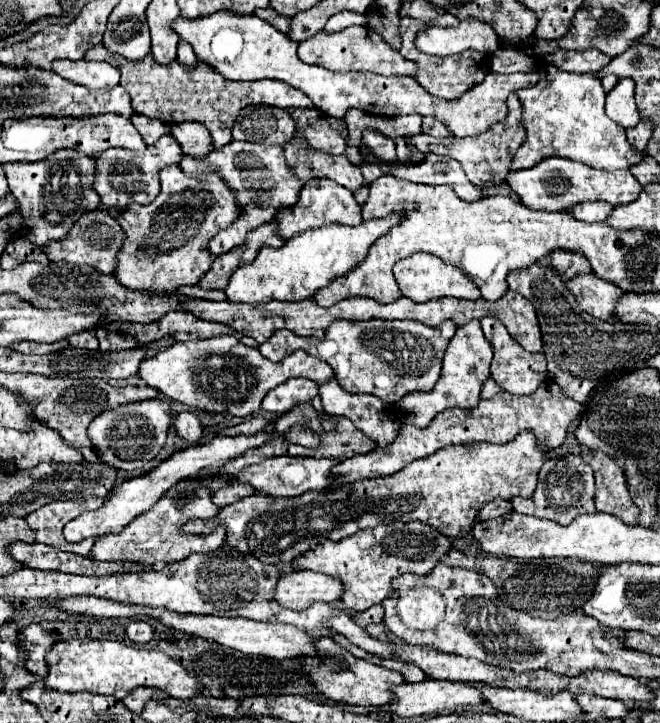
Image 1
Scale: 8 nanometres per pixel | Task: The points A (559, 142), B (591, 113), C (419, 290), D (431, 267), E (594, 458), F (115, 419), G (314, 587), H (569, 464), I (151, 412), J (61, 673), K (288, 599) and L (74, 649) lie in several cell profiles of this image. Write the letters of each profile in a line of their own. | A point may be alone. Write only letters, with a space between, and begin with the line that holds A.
A B
C D
E
F I
G K
H
J L

